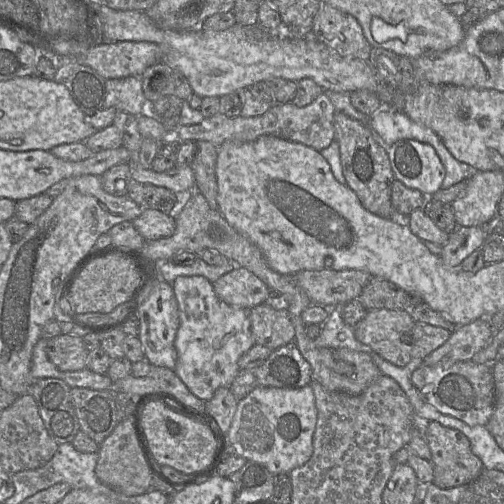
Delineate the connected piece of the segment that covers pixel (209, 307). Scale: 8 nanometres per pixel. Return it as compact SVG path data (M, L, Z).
M179 276L172 283L179 311L174 345L177 362L174 372L190 392L209 401L218 388L229 388L239 372L238 360L255 343L249 310L233 307L218 298L213 283L204 276Z

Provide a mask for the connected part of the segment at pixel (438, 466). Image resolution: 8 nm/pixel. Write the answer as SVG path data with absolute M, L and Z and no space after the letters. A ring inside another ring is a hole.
M436 421L422 422L423 432L433 461L433 483L450 489L475 480L483 471L482 461L473 454L469 439L459 430L444 427Z

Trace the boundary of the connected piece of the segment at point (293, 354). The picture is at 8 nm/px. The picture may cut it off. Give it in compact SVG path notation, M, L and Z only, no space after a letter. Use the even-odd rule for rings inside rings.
M295 342L273 350L254 374L262 387L300 388L312 381L311 365Z

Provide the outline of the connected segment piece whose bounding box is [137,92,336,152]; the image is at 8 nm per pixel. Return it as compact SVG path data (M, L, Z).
M325 92L321 93L312 103L304 107L297 107L293 103L273 104L270 109L260 116L229 118L217 114L193 125L177 125L173 129L166 129L159 118L137 116L138 130L143 138L150 138L160 145L179 146L185 142L208 141L216 147L226 142L250 142L263 135L273 135L293 142L302 143L321 152L327 148L334 138L335 108Z

